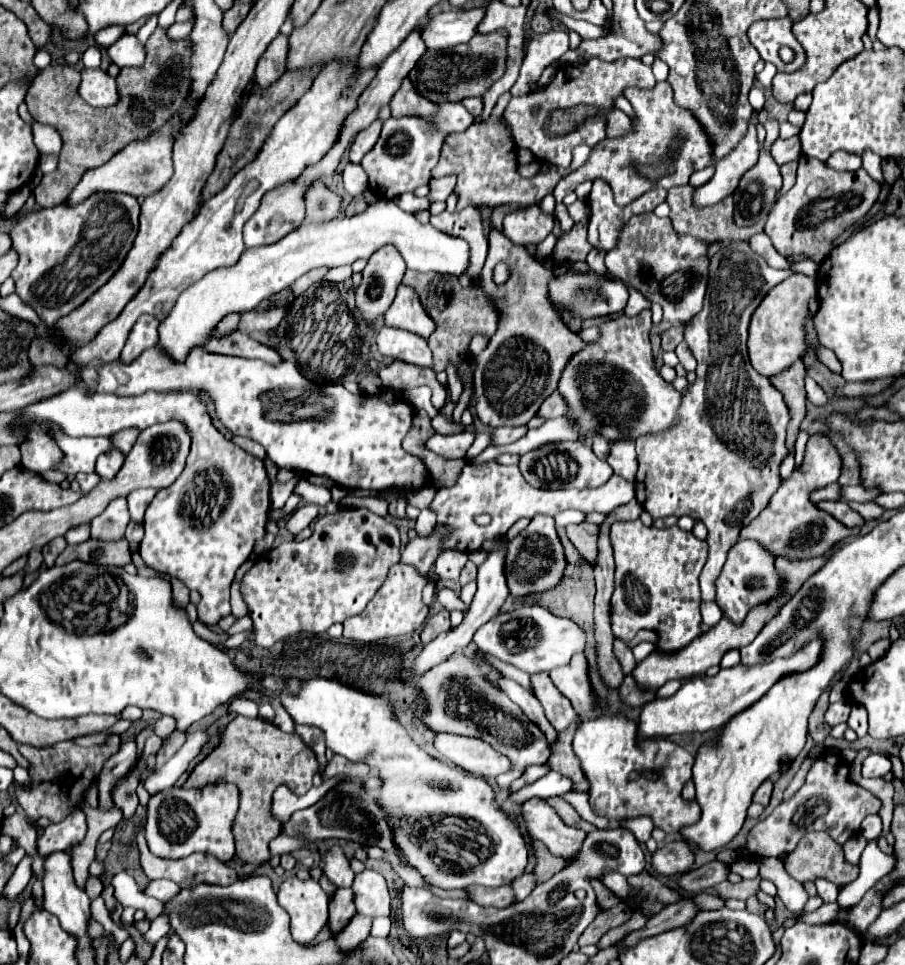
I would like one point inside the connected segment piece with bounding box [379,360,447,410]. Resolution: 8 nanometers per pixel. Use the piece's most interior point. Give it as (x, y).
(400, 375)

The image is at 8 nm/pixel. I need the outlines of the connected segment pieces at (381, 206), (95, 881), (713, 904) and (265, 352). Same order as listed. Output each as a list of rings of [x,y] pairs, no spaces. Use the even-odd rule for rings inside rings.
[[[377,200],[357,216],[337,216],[321,224],[301,224],[275,244],[249,248],[239,262],[229,268],[209,272],[201,282],[185,290],[171,314],[161,322],[159,346],[175,360],[183,360],[193,346],[203,346],[215,324],[229,312],[253,310],[263,298],[289,288],[299,276],[319,266],[353,264],[357,258],[369,258],[381,246],[393,244],[407,268],[419,272],[449,272],[463,274],[469,262],[469,246],[461,238],[441,234],[431,224],[421,224],[411,212],[401,210],[393,200]]]
[[[89,876],[86,882],[85,890],[90,900],[94,900],[99,897],[103,889],[103,883],[98,877]]]
[[[701,892],[701,894],[693,894],[691,896],[693,902],[699,906],[699,910],[713,910],[713,908],[723,908],[723,902],[719,900],[719,896]]]
[[[239,330],[225,338],[213,338],[205,346],[209,352],[215,352],[215,354],[229,354],[229,356],[239,356],[239,358],[259,358],[273,366],[283,362],[281,354],[275,348],[261,344]]]

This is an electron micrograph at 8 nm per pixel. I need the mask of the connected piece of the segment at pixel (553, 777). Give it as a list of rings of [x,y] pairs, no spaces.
[[[551,770],[547,776],[539,778],[537,782],[533,782],[533,784],[529,784],[529,786],[513,792],[513,794],[509,794],[508,799],[511,802],[515,802],[515,804],[521,804],[521,802],[525,802],[525,800],[529,800],[533,796],[551,798],[551,796],[559,796],[559,794],[563,794],[567,790],[571,790],[569,778],[565,778],[559,772]]]

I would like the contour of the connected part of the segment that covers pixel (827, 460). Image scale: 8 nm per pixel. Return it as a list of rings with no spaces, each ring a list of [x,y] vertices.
[[[813,434],[807,442],[803,464],[797,466],[787,480],[781,480],[779,490],[771,496],[765,510],[761,510],[761,514],[755,520],[743,526],[741,538],[757,540],[773,556],[787,556],[789,560],[799,560],[799,558],[825,556],[837,542],[841,542],[843,538],[855,536],[859,528],[843,526],[831,514],[819,510],[817,504],[811,502],[809,498],[811,492],[821,488],[821,484],[837,482],[841,468],[843,468],[843,458],[833,446],[833,442],[829,440],[829,436]]]

